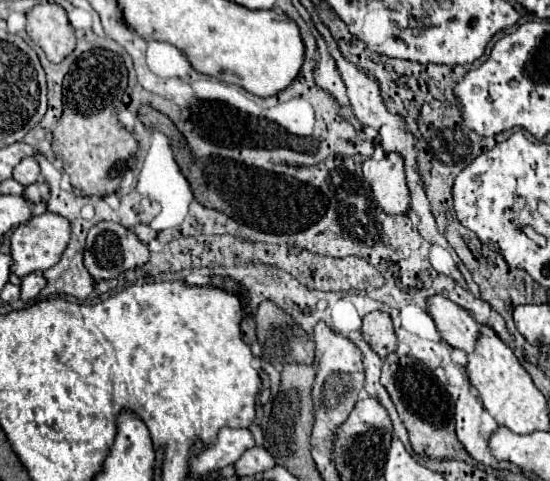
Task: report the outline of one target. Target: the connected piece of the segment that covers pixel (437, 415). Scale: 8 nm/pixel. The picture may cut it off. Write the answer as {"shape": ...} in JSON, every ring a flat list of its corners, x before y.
{"shape":[[388,354,380,376,380,384,388,390,398,410,398,416,408,430,412,450,420,458,432,458,432,460,456,458,470,464,472,458,466,454,466,450,462,450,462,446,458,446,458,440,454,438,454,418,452,418,454,404,450,402,450,396,434,376,424,376,424,374,432,374,432,372,414,358]]}

